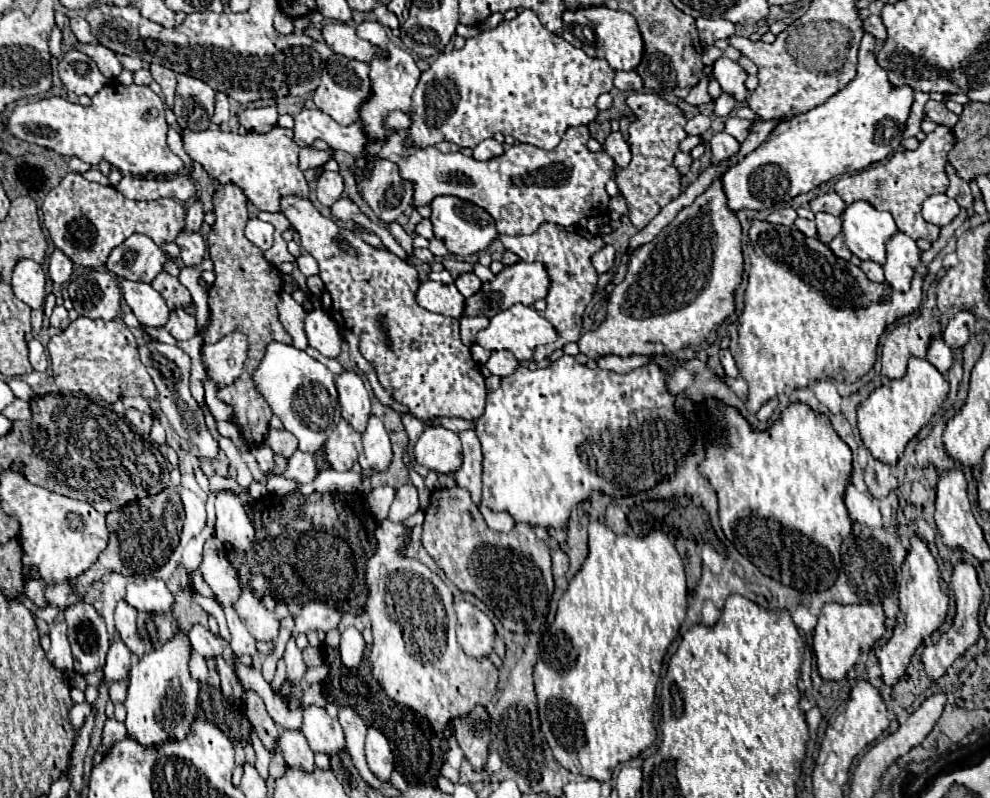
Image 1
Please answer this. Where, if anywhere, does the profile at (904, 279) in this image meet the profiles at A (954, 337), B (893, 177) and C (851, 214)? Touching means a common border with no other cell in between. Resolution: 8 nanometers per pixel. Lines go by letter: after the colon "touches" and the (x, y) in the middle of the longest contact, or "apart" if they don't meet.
A: apart
B: touches (908, 235)
C: touches (885, 247)

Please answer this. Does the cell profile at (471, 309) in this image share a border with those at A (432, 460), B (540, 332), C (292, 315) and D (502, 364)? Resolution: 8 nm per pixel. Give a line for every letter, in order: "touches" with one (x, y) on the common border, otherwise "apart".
A: apart
B: touches (510, 307)
C: apart
D: apart

